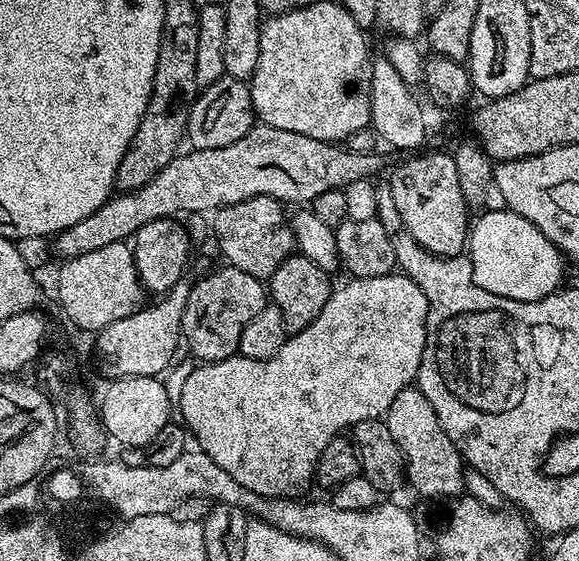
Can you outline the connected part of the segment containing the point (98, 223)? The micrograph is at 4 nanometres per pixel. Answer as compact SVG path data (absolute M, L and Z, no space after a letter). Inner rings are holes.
M254 124L247 132L247 136L243 136L243 140L235 140L235 144L227 144L227 148L207 148L206 150L189 148L186 151L186 154L185 151L178 153L177 157L167 164L167 168L163 168L163 172L159 172L150 182L143 184L143 188L132 192L121 192L110 197L109 201L101 205L98 210L91 212L91 216L79 220L79 224L60 230L52 239L53 250L58 254L58 259L83 256L86 252L107 248L107 244L132 239L137 230L143 228L143 224L151 224L151 220L160 218L181 216L177 214L183 213L184 210L189 214L197 214L200 210L216 212L222 206L239 204L255 196L271 196L282 204L290 204L289 202L309 204L315 196L319 196L319 192L344 190L347 184L364 178L372 179L373 174L381 170L380 153L350 150L335 142L315 140L311 136L299 136L299 132L287 132L283 128L264 124Z

